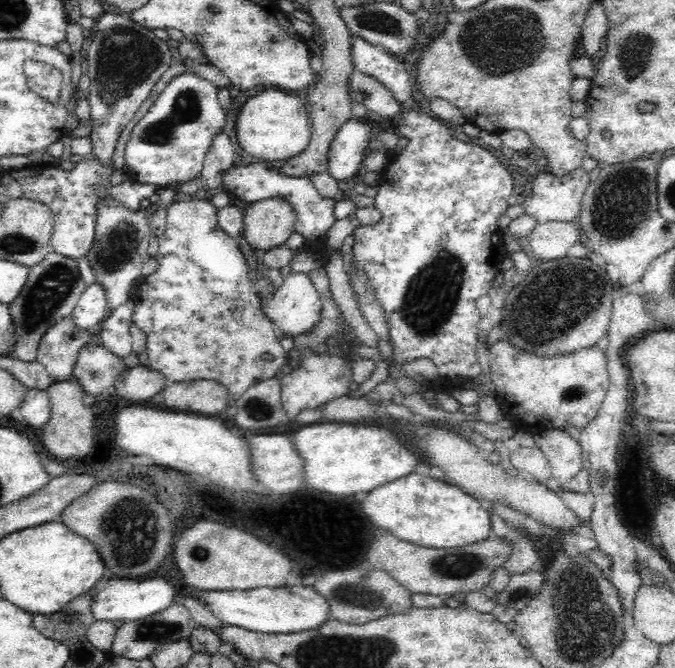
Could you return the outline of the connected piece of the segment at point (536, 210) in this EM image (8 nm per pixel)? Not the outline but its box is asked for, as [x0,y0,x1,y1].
[521,167,591,224]

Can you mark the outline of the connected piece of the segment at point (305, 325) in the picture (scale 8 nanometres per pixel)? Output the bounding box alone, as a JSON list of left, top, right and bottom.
[259,272,322,337]

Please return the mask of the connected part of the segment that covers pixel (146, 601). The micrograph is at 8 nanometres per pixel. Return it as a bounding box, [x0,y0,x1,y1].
[91,576,177,622]

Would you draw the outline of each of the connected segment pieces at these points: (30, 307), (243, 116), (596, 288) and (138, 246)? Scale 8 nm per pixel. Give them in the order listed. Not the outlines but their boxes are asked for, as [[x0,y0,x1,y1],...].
[[8,251,86,362],[234,90,311,160],[499,240,614,358],[86,183,153,312]]

